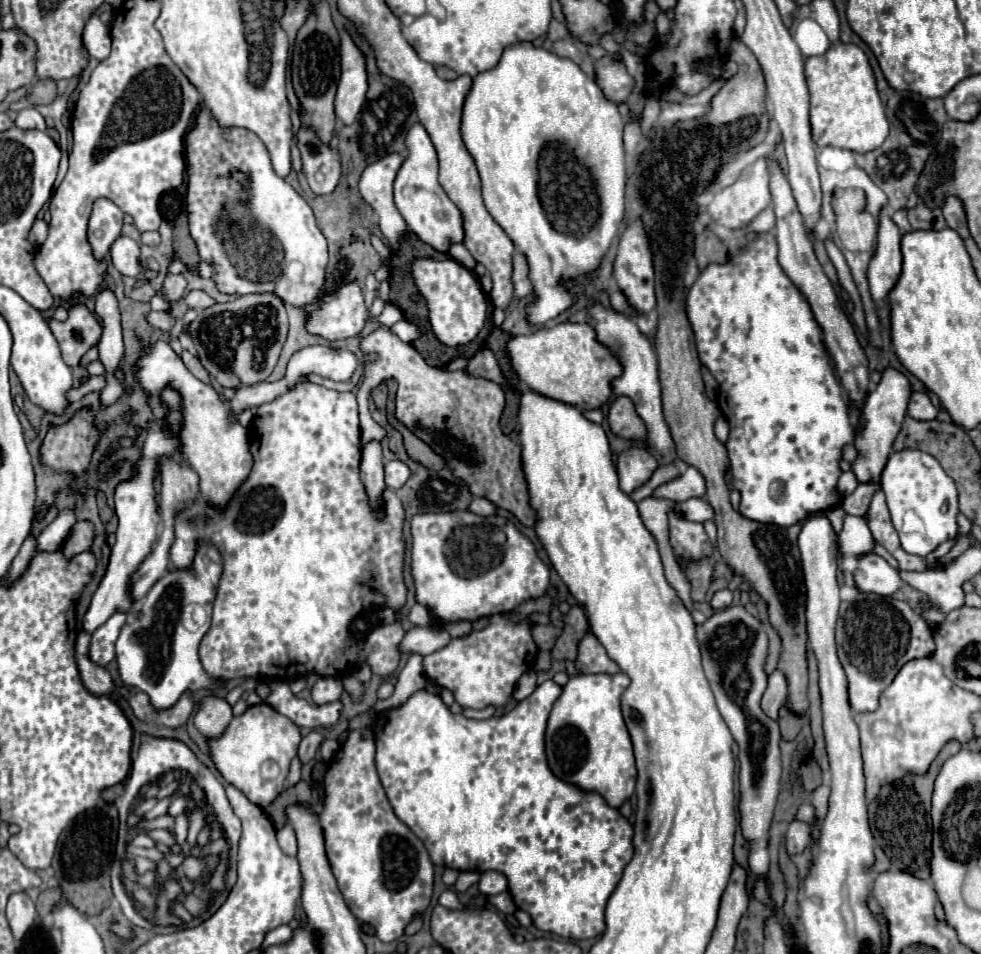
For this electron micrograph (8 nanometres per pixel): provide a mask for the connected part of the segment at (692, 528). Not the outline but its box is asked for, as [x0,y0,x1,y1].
[669,512,713,558]

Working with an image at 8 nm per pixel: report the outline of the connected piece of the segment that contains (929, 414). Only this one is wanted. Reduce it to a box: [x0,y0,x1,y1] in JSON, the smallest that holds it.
[907,392,937,420]

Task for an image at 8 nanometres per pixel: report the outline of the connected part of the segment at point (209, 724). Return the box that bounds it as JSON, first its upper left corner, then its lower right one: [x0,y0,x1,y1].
[193,696,231,738]

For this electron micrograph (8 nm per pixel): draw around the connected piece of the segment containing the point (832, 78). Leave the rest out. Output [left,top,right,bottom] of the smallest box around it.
[805,44,889,154]

